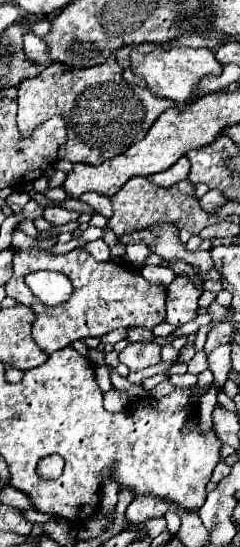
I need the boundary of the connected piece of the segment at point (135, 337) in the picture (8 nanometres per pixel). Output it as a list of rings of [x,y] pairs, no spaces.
[[[135,327],[127,330],[127,339],[129,342],[152,343],[153,337],[152,331],[148,329]]]

